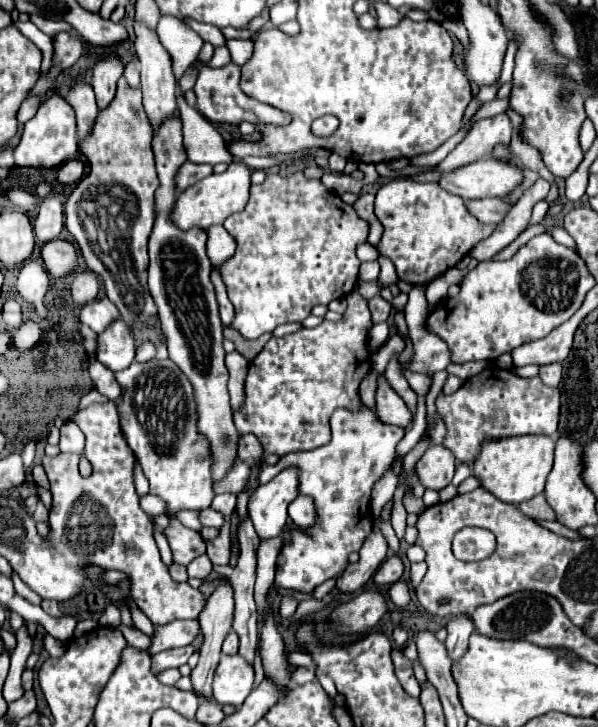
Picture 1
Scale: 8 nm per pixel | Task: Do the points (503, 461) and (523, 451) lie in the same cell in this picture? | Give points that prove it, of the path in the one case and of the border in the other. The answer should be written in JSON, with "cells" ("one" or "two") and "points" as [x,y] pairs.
{"cells":"one","points":[[514,454]]}

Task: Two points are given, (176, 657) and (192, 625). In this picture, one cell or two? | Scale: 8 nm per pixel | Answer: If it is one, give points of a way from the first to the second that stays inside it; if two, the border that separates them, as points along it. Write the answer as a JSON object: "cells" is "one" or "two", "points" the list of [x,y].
{"cells":"two","points":[[151,656],[159,654],[160,652],[166,650],[171,650],[172,648],[181,648],[182,646],[189,646],[190,644],[196,642]]}

